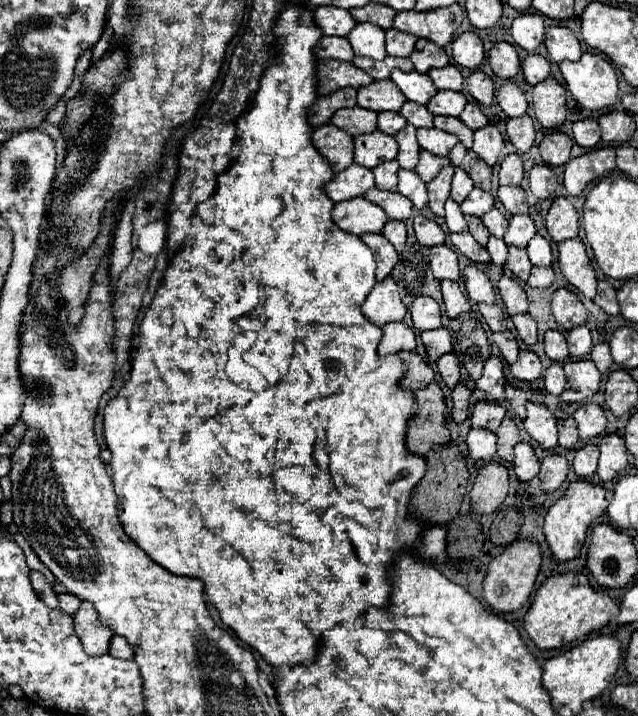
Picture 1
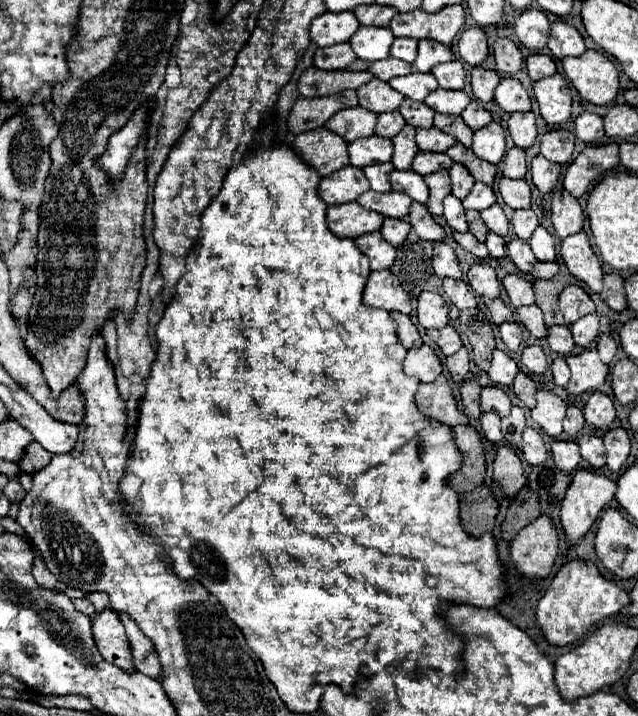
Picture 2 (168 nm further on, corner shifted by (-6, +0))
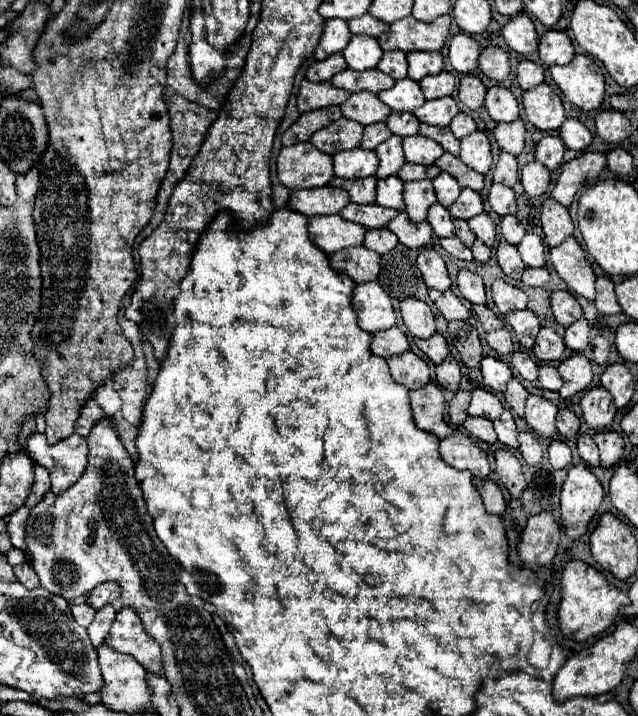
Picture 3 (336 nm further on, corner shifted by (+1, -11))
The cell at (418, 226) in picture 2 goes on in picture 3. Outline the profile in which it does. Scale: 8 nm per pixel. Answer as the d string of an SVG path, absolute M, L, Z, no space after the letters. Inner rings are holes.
M404 211L388 223L388 229L394 231L400 243L410 249L424 249L432 239L432 227L428 223L412 223Z

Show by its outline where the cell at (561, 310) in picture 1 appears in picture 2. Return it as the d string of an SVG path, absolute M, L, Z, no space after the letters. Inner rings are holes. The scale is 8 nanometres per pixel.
M567 286L559 296L559 308L569 324L583 318L585 314L595 312L595 304L581 286Z

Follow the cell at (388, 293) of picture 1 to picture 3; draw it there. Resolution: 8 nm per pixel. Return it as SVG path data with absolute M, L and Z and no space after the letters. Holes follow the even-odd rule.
M378 281L360 283L354 289L354 309L358 313L358 325L364 331L380 331L396 325L396 315L390 295Z

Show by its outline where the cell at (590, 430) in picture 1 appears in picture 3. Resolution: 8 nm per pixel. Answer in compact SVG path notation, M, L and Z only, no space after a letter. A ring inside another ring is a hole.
M594 387L582 397L582 417L592 429L606 429L616 413L612 395L604 387Z

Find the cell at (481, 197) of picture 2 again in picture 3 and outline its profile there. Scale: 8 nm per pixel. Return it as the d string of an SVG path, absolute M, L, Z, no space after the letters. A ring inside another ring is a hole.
M462 189L460 197L456 199L456 203L452 207L448 207L452 217L460 217L460 219L472 219L480 213L484 213L484 205L482 205L482 197L480 193L472 191L472 189Z

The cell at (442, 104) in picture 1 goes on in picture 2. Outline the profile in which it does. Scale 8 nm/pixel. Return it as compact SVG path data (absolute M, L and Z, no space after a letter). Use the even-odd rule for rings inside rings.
M437 88L425 98L425 104L435 112L453 114L453 116L459 116L469 102L471 98L463 90L443 90L443 88Z

